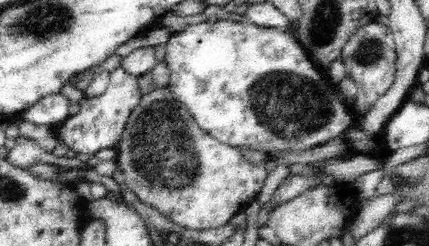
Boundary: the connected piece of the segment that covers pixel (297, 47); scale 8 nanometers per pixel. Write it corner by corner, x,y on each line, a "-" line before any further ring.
207,20
175,31
166,42
165,62
171,69
167,86
192,118
219,142
269,154
305,152
343,135
357,123
350,101
309,58
293,31
270,29
251,22

